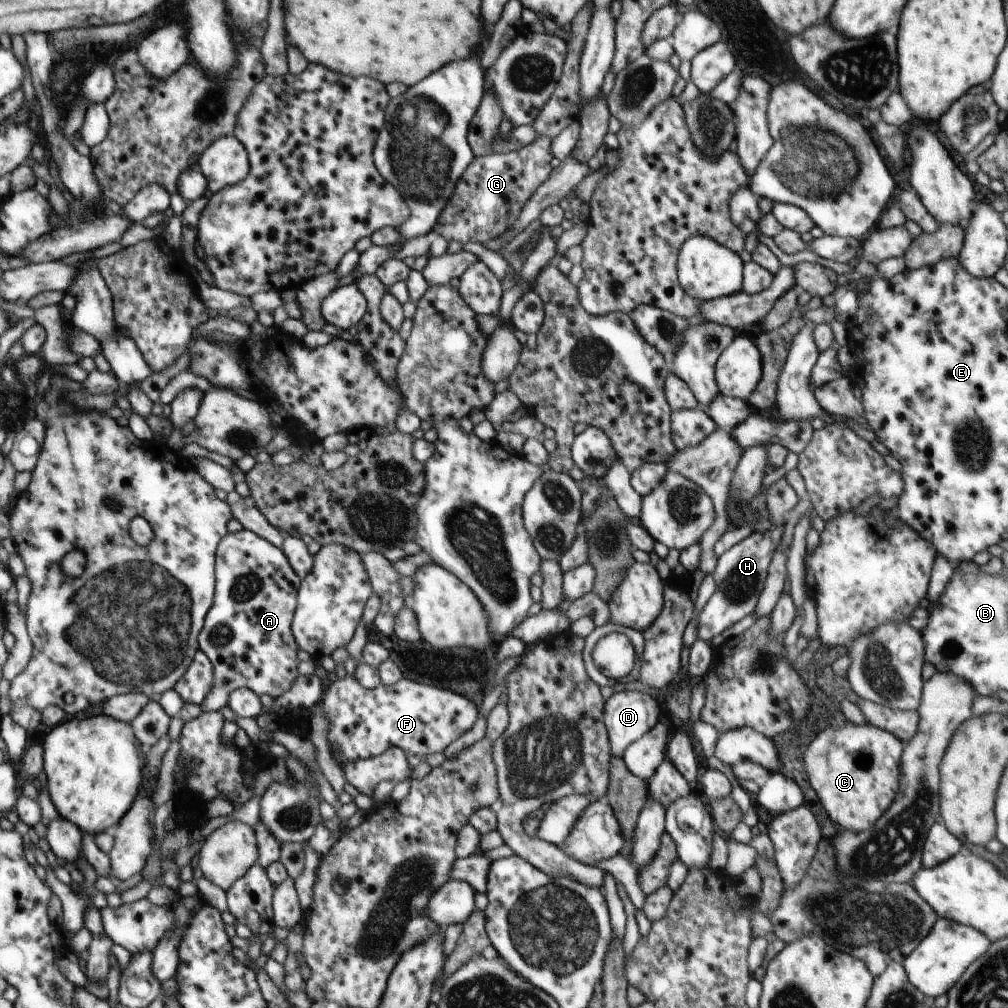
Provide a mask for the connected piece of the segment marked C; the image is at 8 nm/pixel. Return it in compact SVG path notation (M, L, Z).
M847 721L842 727L827 724L822 730L817 728L816 738L807 745L806 774L832 822L853 832L870 831L897 796L905 744L882 728Z

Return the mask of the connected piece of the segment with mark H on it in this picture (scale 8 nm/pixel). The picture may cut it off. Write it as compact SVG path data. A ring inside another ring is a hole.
M778 526L768 532L753 532L718 558L714 576L711 576L716 578L716 592L701 610L697 626L698 640L710 643L728 627L755 612L760 594L765 588L772 554L781 544L783 529L783 526Z

